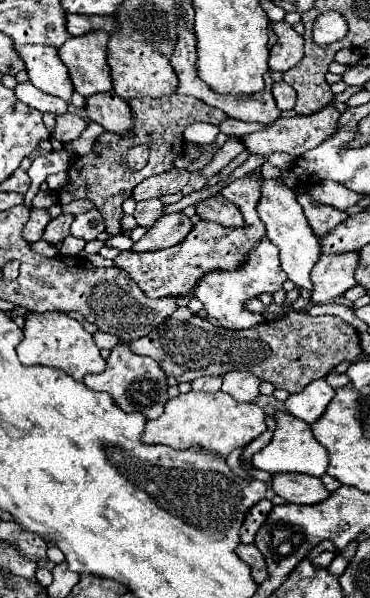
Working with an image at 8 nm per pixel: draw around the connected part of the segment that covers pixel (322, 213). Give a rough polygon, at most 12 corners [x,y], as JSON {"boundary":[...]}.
{"boundary":[[308,195],[298,197],[316,237],[348,219],[346,211],[320,203]]}

